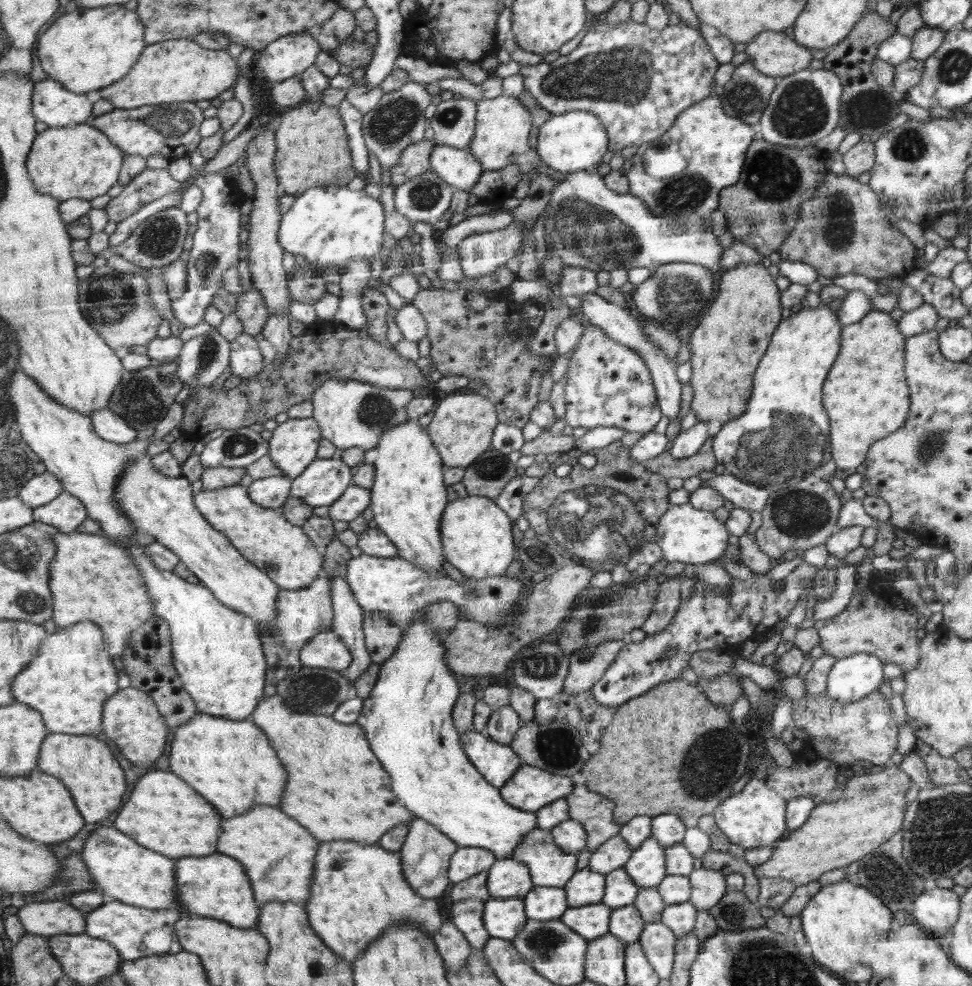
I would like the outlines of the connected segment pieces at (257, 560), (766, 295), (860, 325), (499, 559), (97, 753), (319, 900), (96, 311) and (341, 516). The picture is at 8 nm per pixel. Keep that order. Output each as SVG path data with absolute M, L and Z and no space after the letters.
M240 483L221 489L203 489L195 495L196 506L217 529L232 539L252 564L260 564L260 569L281 589L295 591L308 587L322 573L323 550L312 543L300 525L288 522L282 507L272 509L256 504L248 498L248 493Z
M740 263L733 269L722 273L720 288L716 294L716 300L708 307L698 328L692 332L689 347L692 349L691 385L694 389L694 399L691 409L698 421L718 420L724 425L734 417L738 417L747 409L748 400L751 399L754 384L754 372L768 350L768 342L772 338L772 332L782 320L782 290L778 284L774 284L774 278L768 274L768 270L760 263Z
M870 311L863 319L844 328L844 352L839 352L836 368L824 384L824 404L832 412L832 458L836 464L835 477L847 479L856 473L856 468L867 460L867 453L876 442L898 430L910 410L910 394L904 376L904 338L896 332L896 322L886 311Z
M468 495L449 503L440 524L440 536L446 561L466 577L484 579L504 576L508 566L515 559L512 518L495 503L494 499L487 496Z
M48 736L42 748L40 768L48 774L60 776L68 784L68 788L72 788L80 810L84 812L84 816L88 816L88 822L102 822L124 806L124 796L128 794L126 772L122 770L108 742L100 740L100 736Z
M352 840L322 842L320 852L316 852L314 876L312 896L304 904L311 927L325 944L328 942L329 948L332 944L344 960L354 962L390 925L416 920L414 923L432 935L442 927L436 900L420 896L403 877L399 851L388 851L378 844L364 846Z
M104 265L81 282L80 300L84 315L92 325L96 324L96 331L117 353L127 353L126 349L132 345L147 347L158 338L158 328L164 317L154 303L149 279L140 273L120 272Z
M354 484L347 488L346 494L338 502L331 504L327 516L332 520L350 522L358 518L370 506L370 503L371 489Z

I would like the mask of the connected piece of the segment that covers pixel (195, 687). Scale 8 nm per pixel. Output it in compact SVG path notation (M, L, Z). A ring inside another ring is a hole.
M136 543L136 545L124 547L132 554L134 562L138 564L138 568L150 588L152 600L156 600L156 617L164 618L172 626L176 668L178 668L188 692L194 697L199 712L229 719L248 719L259 706L260 699L265 694L266 668L269 667L266 666L266 652L264 652L263 641L260 640L258 622L224 604L215 595L215 592L208 588L208 585L202 582L192 583L176 571L160 569L156 565L154 557L150 557L146 553L146 545Z

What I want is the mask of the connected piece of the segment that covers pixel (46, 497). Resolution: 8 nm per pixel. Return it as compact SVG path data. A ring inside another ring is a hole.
M46 471L26 483L21 497L35 509L50 504L66 491L58 476Z

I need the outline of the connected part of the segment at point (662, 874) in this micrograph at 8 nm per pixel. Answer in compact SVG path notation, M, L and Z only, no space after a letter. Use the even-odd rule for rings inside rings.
M653 837L648 838L632 851L623 869L641 890L658 887L667 877L666 848Z

